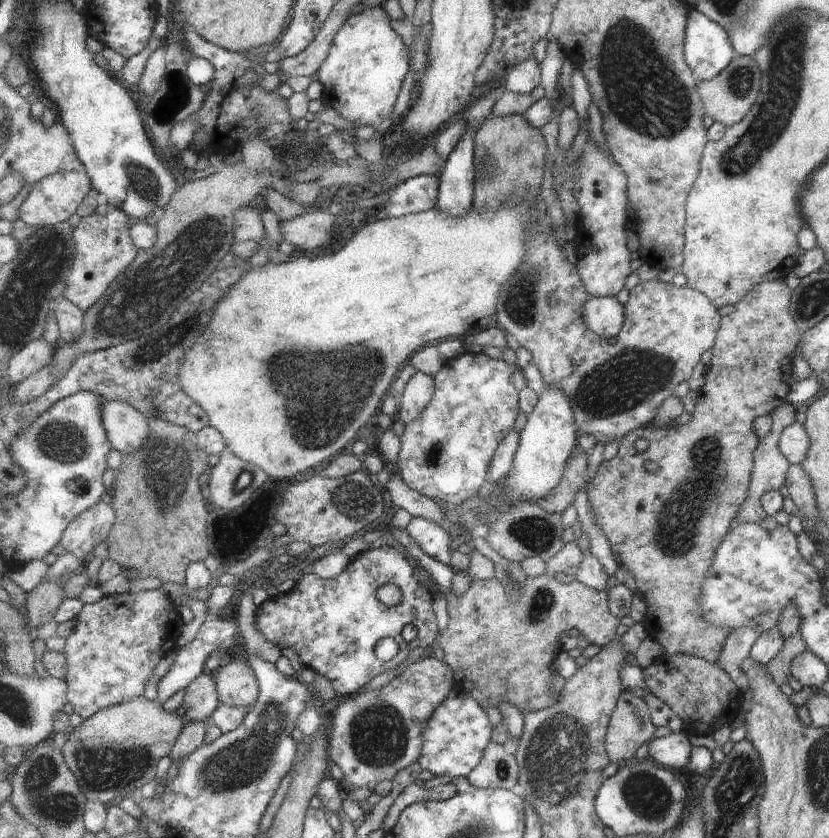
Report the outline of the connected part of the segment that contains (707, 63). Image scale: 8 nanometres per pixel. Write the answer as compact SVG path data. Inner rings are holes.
M693 8L687 31L686 58L697 80L710 80L721 74L736 55L725 30Z

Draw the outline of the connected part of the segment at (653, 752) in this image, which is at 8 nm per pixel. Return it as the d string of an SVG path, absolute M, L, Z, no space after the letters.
M673 732L667 737L654 738L650 742L649 757L670 769L684 770L690 766L690 752L693 750L690 737L686 732Z

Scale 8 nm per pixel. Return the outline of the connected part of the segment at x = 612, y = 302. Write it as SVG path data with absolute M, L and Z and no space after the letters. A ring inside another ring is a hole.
M592 297L584 304L584 318L588 326L601 337L620 336L628 322L628 305L617 297Z

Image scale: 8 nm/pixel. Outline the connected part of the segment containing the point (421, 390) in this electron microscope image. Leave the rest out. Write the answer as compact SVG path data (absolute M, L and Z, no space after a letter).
M418 371L407 384L405 392L400 396L401 409L397 418L402 419L406 425L418 420L430 402L434 400L437 391L437 380Z

